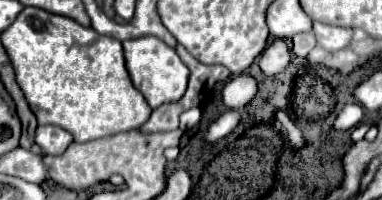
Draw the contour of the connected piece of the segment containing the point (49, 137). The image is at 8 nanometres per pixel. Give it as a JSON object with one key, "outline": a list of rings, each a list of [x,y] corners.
{"outline":[[[44,125],[44,127],[36,129],[36,143],[44,149],[44,153],[62,155],[70,147],[72,141],[74,141],[74,137],[68,131],[64,131],[62,127]]]}

